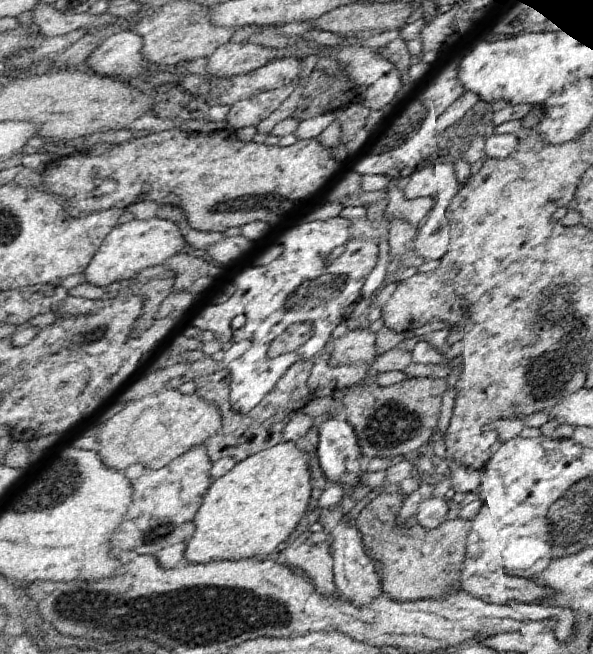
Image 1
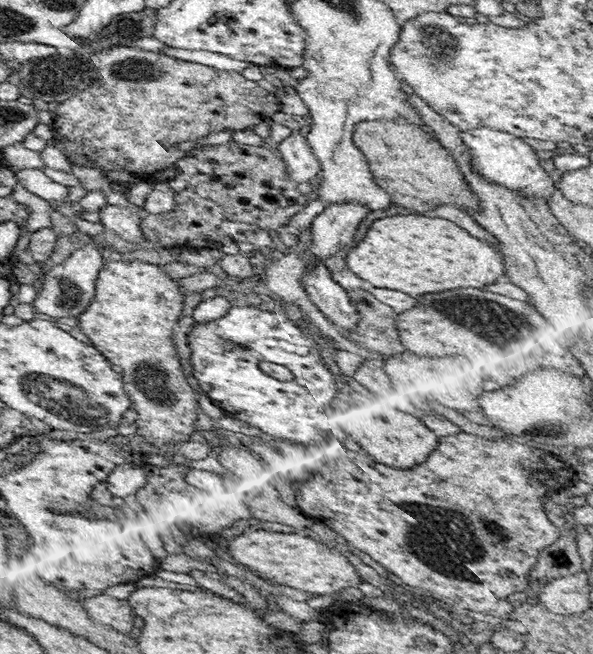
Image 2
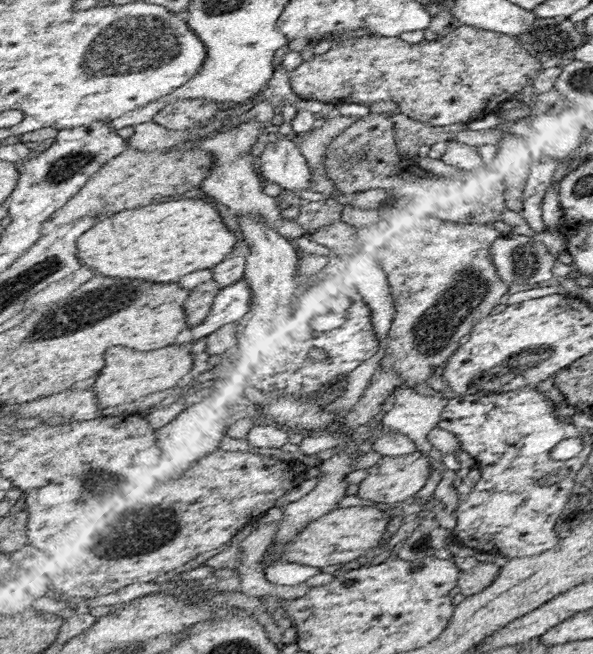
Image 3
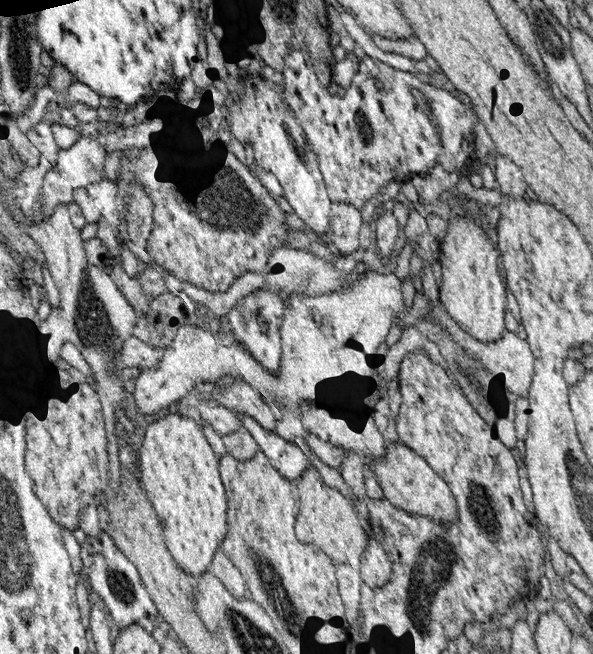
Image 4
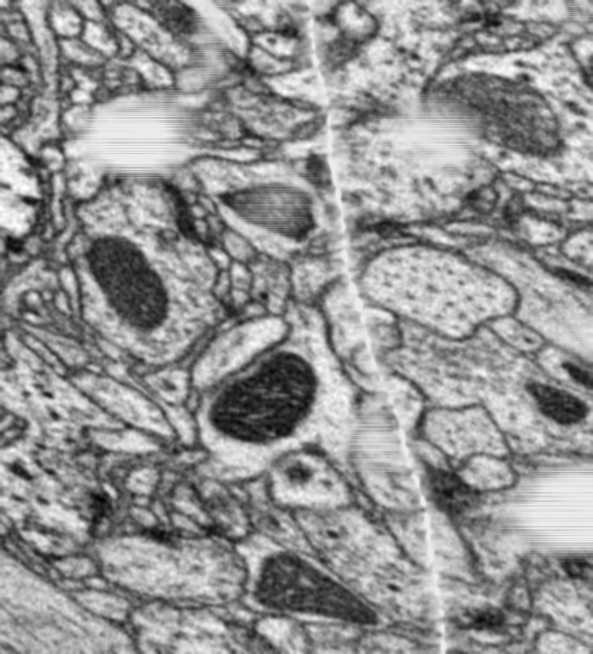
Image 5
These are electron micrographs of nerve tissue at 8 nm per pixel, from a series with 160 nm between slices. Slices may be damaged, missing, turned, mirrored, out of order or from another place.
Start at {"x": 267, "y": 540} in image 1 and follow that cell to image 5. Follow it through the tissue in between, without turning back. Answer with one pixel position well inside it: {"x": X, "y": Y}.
{"x": 439, "y": 291}

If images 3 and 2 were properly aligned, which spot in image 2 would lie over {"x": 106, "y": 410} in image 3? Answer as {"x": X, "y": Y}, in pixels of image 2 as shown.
{"x": 489, "y": 422}

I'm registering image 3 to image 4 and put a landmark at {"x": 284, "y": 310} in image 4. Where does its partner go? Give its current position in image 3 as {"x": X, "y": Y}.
{"x": 336, "y": 348}

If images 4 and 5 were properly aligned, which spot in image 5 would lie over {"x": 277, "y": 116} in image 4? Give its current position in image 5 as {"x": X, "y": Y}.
{"x": 38, "y": 367}

